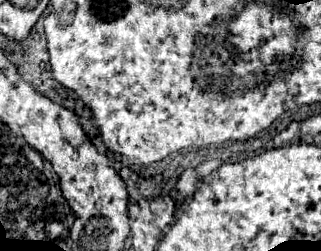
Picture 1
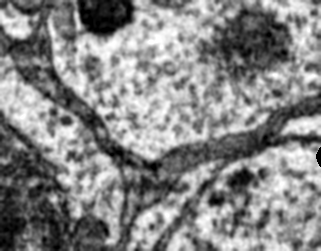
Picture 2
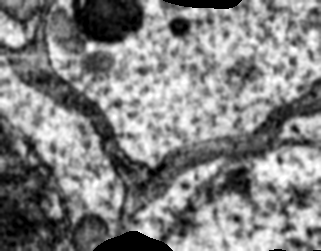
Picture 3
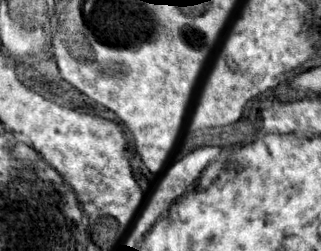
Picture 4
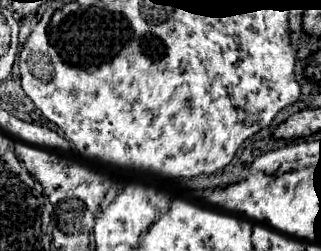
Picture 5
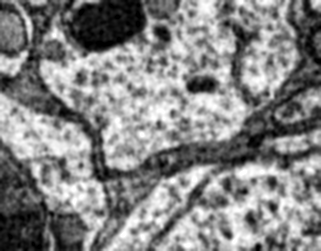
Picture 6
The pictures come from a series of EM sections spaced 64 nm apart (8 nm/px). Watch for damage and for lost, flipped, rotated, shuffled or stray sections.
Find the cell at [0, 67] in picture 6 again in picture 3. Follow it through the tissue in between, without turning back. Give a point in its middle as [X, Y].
[15, 36]

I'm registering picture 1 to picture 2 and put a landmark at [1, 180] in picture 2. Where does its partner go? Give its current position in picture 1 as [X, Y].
[6, 185]

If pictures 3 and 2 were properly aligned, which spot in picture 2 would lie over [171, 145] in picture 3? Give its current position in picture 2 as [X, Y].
[171, 142]

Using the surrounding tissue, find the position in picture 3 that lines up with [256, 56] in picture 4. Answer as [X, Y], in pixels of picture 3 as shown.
[280, 65]

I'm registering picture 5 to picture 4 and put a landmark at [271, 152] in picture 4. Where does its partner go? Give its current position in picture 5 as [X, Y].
[251, 188]

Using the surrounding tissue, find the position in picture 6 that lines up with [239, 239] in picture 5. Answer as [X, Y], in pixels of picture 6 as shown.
[248, 243]

